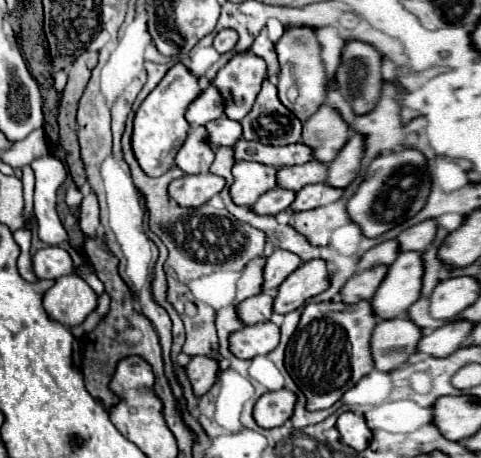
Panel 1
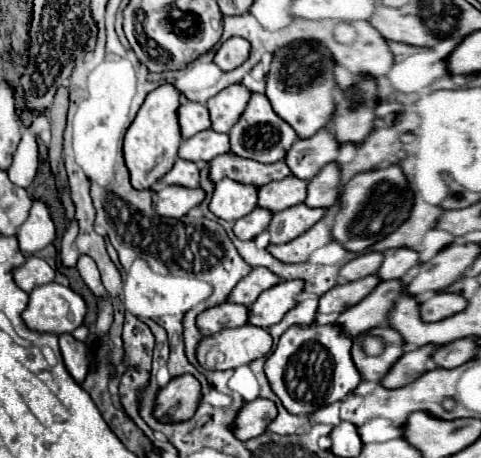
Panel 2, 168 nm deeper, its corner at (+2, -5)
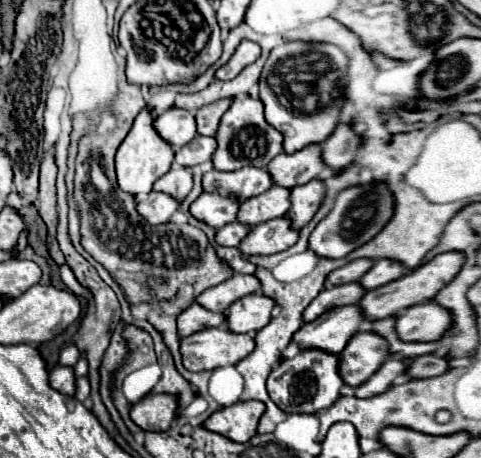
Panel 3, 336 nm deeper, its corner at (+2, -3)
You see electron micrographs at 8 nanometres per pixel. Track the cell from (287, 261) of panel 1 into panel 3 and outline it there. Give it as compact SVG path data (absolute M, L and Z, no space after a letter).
M233 274L229 280L221 282L219 286L213 286L213 288L205 290L201 296L197 296L197 302L207 310L225 312L239 298L259 292L259 290L261 290L259 278L255 278L251 274Z

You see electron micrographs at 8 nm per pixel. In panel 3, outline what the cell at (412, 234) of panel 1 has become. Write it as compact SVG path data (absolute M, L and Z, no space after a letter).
M381 258L381 260L375 260L373 268L359 282L365 290L375 290L383 284L389 284L389 282L401 278L403 274L405 274L405 266L399 260Z

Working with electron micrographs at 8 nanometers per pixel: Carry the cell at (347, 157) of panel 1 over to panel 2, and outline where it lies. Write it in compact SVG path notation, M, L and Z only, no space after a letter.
M327 164L315 178L307 184L305 204L309 208L329 208L339 198L339 166Z

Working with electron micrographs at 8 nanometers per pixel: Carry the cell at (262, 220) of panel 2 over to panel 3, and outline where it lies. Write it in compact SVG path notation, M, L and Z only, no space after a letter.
M231 222L231 224L225 224L223 228L217 230L217 236L215 236L215 242L221 244L221 246L239 246L241 240L249 234L251 226L249 224L243 224L243 222Z

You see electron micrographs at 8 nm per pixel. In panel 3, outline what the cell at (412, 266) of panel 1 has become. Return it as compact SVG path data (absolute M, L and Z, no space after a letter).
M357 304L333 308L317 320L303 324L293 342L299 342L299 348L321 348L339 354L363 322L365 314Z

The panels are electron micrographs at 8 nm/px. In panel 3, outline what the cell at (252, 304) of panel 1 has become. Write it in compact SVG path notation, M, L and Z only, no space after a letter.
M193 304L177 318L177 328L179 328L179 336L191 336L211 326L225 326L225 322L227 316L223 312L213 312L199 304Z

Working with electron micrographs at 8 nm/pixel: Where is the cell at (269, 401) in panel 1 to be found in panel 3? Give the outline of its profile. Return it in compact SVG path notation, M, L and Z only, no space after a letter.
M245 400L213 412L203 424L211 432L227 436L235 442L247 442L257 434L257 424L265 404L259 400Z

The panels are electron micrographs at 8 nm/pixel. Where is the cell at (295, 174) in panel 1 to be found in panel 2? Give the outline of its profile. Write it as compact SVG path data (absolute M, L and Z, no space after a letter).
M289 176L261 186L257 192L257 206L269 212L287 210L295 204L301 204L305 200L305 194L307 194L307 182Z

